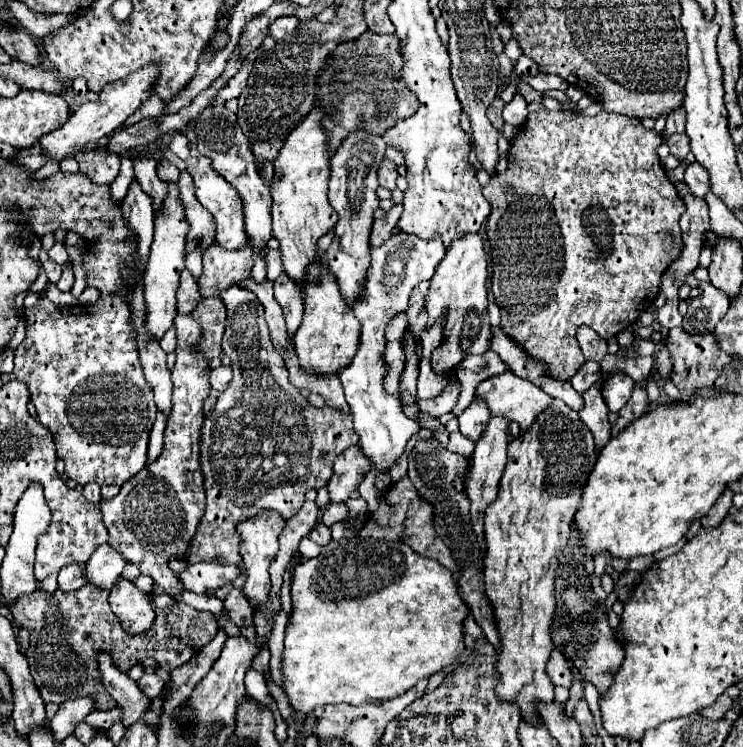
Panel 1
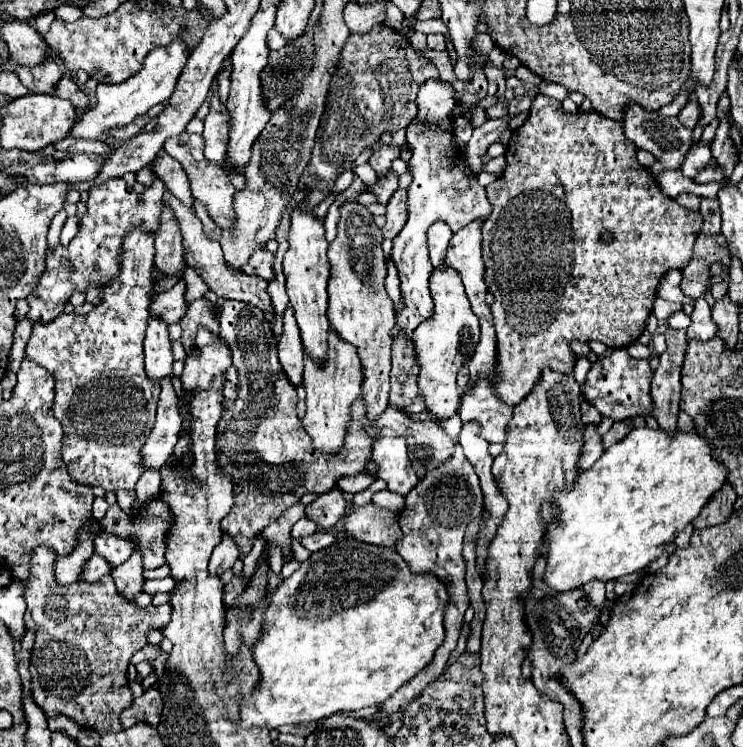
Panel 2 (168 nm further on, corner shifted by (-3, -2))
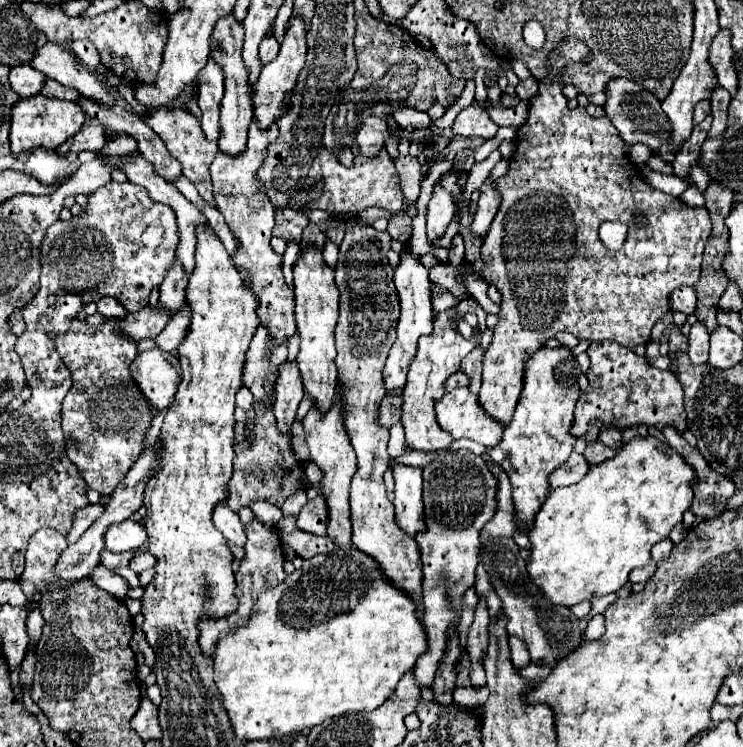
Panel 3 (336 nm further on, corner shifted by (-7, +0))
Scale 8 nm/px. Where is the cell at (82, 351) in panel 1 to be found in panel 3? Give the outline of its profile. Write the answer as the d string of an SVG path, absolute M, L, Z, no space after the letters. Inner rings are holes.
M74 318L64 336L56 336L56 348L72 372L72 388L62 404L62 430L68 440L68 458L78 466L86 484L102 496L114 492L130 466L140 458L152 410L128 374L136 358L136 342L126 340L116 328L116 320L89 326Z

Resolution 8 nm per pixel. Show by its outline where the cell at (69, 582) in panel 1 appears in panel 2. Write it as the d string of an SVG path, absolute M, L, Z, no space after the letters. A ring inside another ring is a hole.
M92 554L84 566L82 566L82 572L80 572L80 580L84 582L96 582L98 578L102 578L104 574L110 574L110 566L104 558L98 558L96 554Z

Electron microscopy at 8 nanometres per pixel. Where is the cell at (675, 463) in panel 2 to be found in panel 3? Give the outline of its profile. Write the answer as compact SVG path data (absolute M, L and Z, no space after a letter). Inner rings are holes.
M652 436L624 444L614 458L592 466L580 482L556 488L548 494L528 532L532 542L526 566L528 578L552 606L570 608L584 600L618 592L636 566L646 566L650 562L652 546L668 538L670 530L682 522L682 514L692 502L694 478L696 472L668 444L660 444Z

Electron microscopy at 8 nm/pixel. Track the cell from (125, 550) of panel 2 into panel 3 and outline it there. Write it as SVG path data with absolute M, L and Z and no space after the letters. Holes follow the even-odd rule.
M124 520L120 524L114 524L106 532L106 548L112 552L126 552L136 550L146 542L146 528L140 522Z

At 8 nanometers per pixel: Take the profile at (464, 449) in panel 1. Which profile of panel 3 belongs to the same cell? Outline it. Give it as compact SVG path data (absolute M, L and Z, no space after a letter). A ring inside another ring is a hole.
M470 450L440 454L424 470L424 508L426 532L416 534L420 558L424 564L424 632L428 636L428 652L420 656L414 668L418 684L432 684L446 648L446 630L452 620L460 618L462 596L474 586L480 530L496 510L496 478L486 462Z

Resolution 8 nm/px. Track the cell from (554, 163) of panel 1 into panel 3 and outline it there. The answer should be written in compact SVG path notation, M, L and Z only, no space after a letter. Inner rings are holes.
M564 38L560 40L560 48L556 48L556 52L552 52L550 60L548 60L548 80L542 80L538 82L538 94L530 98L530 106L528 106L528 118L526 122L518 128L518 136L516 136L516 154L514 158L510 160L510 168L508 172L498 178L498 192L502 194L502 204L498 208L498 214L494 216L492 224L490 224L490 230L484 238L484 244L482 244L482 260L484 260L484 270L482 270L482 278L488 282L488 284L494 284L504 300L500 304L500 322L496 324L494 328L494 338L492 338L492 344L488 346L486 354L484 354L484 370L482 370L482 388L480 388L480 394L478 394L478 400L480 400L480 406L488 412L488 416L492 414L492 418L496 418L500 424L508 424L508 420L512 420L512 412L516 410L516 400L520 396L520 390L522 390L522 384L524 384L524 360L528 360L536 350L542 348L542 344L550 338L554 338L556 332L572 332L578 340L588 340L588 342L600 342L600 340L614 340L618 344L622 344L624 348L634 348L638 344L646 344L650 340L650 330L652 326L670 310L670 294L674 288L678 286L692 286L698 282L700 278L700 264L702 264L702 252L704 252L704 246L706 246L706 240L710 236L710 216L708 216L708 210L702 206L702 208L692 208L688 204L684 204L680 198L676 196L670 196L670 194L664 194L660 190L654 190L652 186L648 186L644 182L644 178L640 178L640 172L638 172L638 178L636 178L636 168L634 164L626 158L624 154L624 140L618 136L616 128L610 124L610 120L606 116L602 118L592 118L586 110L572 110L568 108L568 100L566 96L562 94L562 86L564 82L560 82L560 72L564 68L564 64L568 62L590 62L590 48L582 42L582 40L576 40L576 38ZM636 214L642 214L648 218L648 226L646 228L634 228L632 218ZM608 220L616 220L616 222L624 222L632 228L628 228L628 236L626 236L626 242L620 250L608 250L604 244L600 244L600 238L598 238L598 228L602 222L608 222Z

